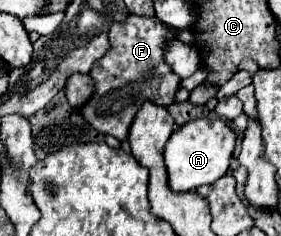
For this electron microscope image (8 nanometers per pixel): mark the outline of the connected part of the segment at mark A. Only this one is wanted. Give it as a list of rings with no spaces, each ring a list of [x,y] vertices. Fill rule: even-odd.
[[[192,119],[186,125],[178,127],[176,133],[168,139],[164,147],[164,161],[168,167],[170,189],[180,191],[196,191],[200,185],[214,183],[222,175],[226,175],[230,157],[236,145],[236,131],[222,119]]]

